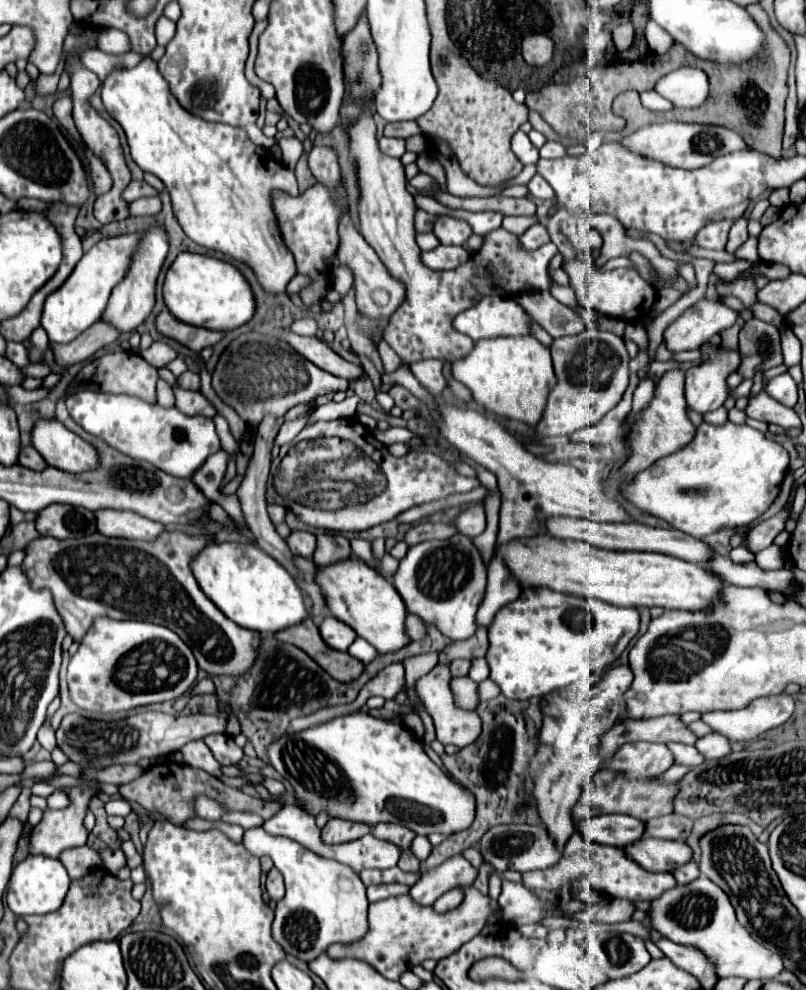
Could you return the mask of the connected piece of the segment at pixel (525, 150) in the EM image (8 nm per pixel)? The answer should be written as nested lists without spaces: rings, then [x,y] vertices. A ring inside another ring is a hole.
[[[523,130],[513,134],[511,149],[523,164],[537,164],[537,160],[539,160],[539,150],[531,144],[529,136]]]

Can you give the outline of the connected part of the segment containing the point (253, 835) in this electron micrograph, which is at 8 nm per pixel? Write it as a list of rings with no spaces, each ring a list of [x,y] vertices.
[[[263,828],[247,830],[243,846],[255,856],[271,856],[275,868],[285,878],[285,896],[277,902],[271,928],[273,938],[287,954],[303,962],[311,962],[335,942],[349,944],[365,936],[369,906],[365,884],[357,872],[349,870],[349,866],[343,866],[337,860],[321,858],[291,838],[271,836]]]

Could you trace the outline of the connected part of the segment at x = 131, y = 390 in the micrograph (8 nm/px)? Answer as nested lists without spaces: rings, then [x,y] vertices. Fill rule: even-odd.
[[[111,352],[107,356],[95,358],[93,362],[85,364],[75,378],[71,380],[71,384],[67,386],[65,394],[73,394],[73,390],[85,390],[85,388],[101,388],[105,392],[117,392],[117,394],[129,394],[129,396],[137,396],[145,402],[155,402],[155,384],[157,384],[159,376],[157,376],[157,368],[151,366],[151,376],[149,376],[149,362],[145,362],[139,354],[133,352]]]

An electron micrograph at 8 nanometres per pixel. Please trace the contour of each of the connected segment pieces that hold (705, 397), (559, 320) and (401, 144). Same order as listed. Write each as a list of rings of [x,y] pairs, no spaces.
[[[719,346],[707,360],[689,368],[685,378],[685,396],[689,408],[699,414],[707,414],[723,406],[729,396],[727,376],[733,374],[739,364],[739,350],[725,350]]]
[[[547,290],[545,292],[527,292],[523,296],[517,296],[517,302],[553,338],[579,334],[579,332],[585,330],[585,324],[581,322],[581,316],[577,312],[573,312],[571,308],[567,310]]]
[[[379,138],[379,148],[383,154],[393,156],[393,158],[401,158],[405,154],[405,140],[401,138]]]

